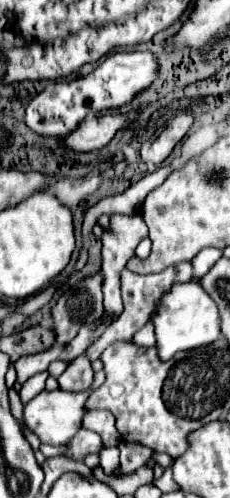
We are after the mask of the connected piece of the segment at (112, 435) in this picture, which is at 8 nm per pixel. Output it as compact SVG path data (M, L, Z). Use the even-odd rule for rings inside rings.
M103 410L87 412L83 418L83 428L97 432L103 440L103 446L117 446L119 444L119 434L115 430L115 418L109 412L103 412Z

